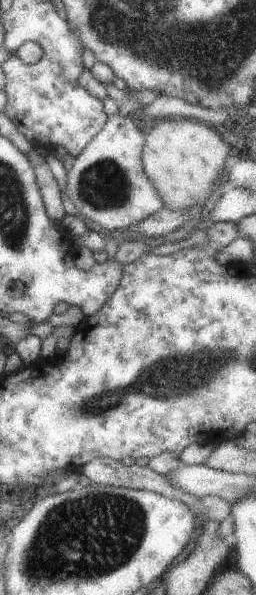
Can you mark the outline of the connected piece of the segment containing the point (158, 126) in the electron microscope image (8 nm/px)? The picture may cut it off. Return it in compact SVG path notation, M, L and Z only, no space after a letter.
M154 119L143 136L141 165L165 209L191 209L210 196L215 185L227 179L230 146L208 126L194 119Z

